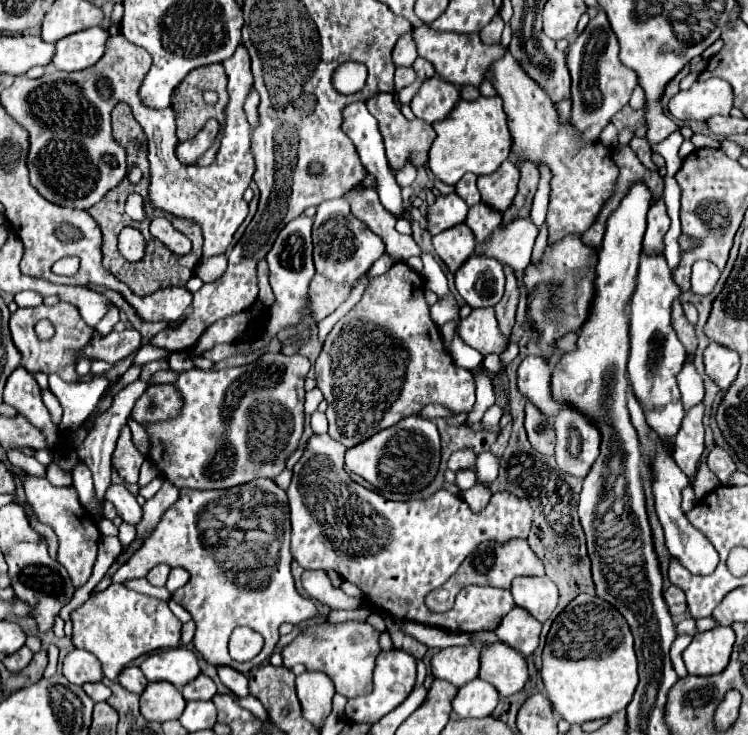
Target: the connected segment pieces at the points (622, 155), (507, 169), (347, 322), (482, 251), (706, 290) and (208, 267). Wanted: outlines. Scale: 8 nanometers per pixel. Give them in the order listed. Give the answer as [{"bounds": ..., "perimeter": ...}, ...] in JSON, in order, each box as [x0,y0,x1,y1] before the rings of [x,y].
[{"bounds":[600,145,663,218],"perimeter":[[[618,145],[614,154],[612,154],[612,158],[619,168],[618,182],[616,182],[612,198],[608,198],[606,206],[602,206],[602,210],[600,210],[600,214],[604,218],[608,218],[612,210],[616,210],[618,202],[621,202],[634,182],[644,182],[650,188],[652,193],[651,203],[656,198],[663,197],[663,177],[659,175],[658,171],[647,169],[629,145]]]},{"bounds":[478,160,520,212],"perimeter":[[[506,160],[496,172],[488,176],[478,176],[478,190],[482,194],[482,202],[504,212],[518,192],[518,180],[520,172],[510,160]]]},{"bounds":[316,262,474,448],"perimeter":[[[396,262],[386,274],[370,280],[362,300],[336,322],[316,360],[316,382],[328,402],[328,434],[352,448],[372,434],[394,426],[398,420],[420,412],[428,404],[440,404],[452,414],[470,414],[474,410],[474,380],[470,370],[454,364],[444,348],[440,328],[430,320],[430,308],[424,302],[424,280],[408,264]]]},{"bounds":[474,218,538,270],"perimeter":[[[514,218],[510,226],[498,226],[494,234],[486,240],[476,244],[474,254],[490,256],[512,270],[524,270],[530,262],[532,246],[538,236],[538,228],[534,226],[532,218]]]},{"bounds":[692,260,720,296],"perimeter":[[[698,260],[692,266],[692,290],[700,296],[706,296],[712,292],[716,280],[720,276],[720,270],[706,260]]]},{"bounds":[196,256,226,282],"perimeter":[[[214,256],[214,258],[202,258],[196,266],[196,276],[202,278],[204,282],[212,282],[216,278],[220,278],[220,274],[224,274],[226,270],[226,256]]]}]

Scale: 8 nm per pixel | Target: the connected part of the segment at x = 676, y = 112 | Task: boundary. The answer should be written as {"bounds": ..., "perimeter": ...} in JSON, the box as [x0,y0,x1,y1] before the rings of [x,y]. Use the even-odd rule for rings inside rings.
{"bounds":[668,80,732,120],"perimeter":[[[698,80],[688,90],[678,92],[668,110],[678,120],[708,120],[714,114],[728,116],[732,108],[732,86],[726,80]]]}

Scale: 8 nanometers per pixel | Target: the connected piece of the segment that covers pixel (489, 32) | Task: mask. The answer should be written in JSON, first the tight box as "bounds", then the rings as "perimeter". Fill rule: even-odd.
{"bounds":[480,16,504,44],"perimeter":[[[494,16],[492,22],[480,32],[480,38],[482,42],[486,44],[500,44],[500,34],[502,34],[502,28],[504,28],[504,22],[500,16]]]}

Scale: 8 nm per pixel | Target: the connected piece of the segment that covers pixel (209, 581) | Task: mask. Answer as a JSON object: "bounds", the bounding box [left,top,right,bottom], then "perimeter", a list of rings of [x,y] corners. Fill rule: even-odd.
{"bounds":[112,478,318,674],"perimeter":[[[256,478],[248,484],[234,486],[228,490],[190,490],[182,488],[180,498],[172,504],[158,526],[154,528],[152,536],[136,550],[126,564],[122,564],[116,574],[112,576],[112,584],[122,584],[126,580],[146,577],[156,565],[164,563],[168,566],[182,566],[190,572],[190,580],[184,588],[174,594],[174,602],[186,608],[192,614],[196,624],[194,634],[194,648],[202,654],[202,658],[212,666],[234,666],[234,670],[248,674],[252,668],[260,666],[272,652],[278,642],[278,626],[282,622],[304,622],[318,614],[314,602],[310,598],[302,598],[294,588],[294,578],[290,574],[290,510],[288,498],[282,488],[278,488],[268,478]],[[204,544],[222,544],[222,576],[220,566],[214,560],[212,552]],[[236,626],[248,626],[256,632],[264,632],[264,648],[262,652],[252,658],[250,662],[238,664],[228,656],[228,638]]]}

